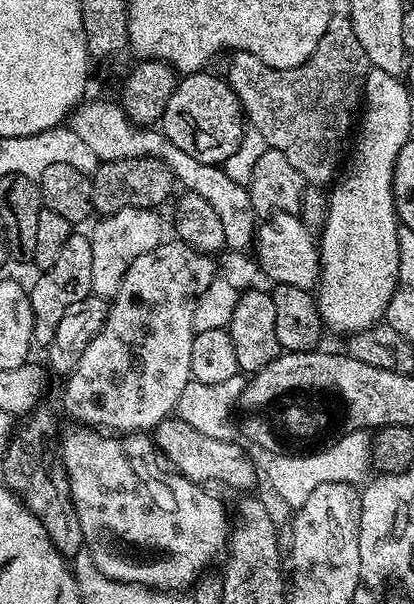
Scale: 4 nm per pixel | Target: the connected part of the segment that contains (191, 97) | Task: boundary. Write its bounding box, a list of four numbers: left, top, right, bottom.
[159,72,247,165]

